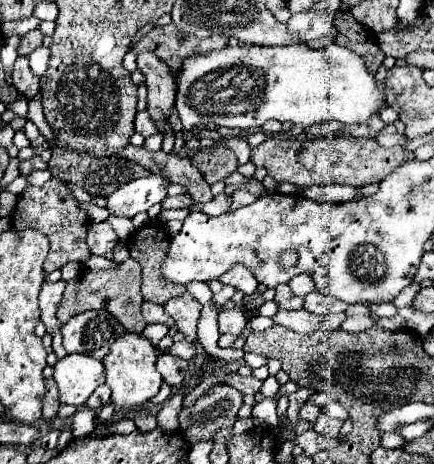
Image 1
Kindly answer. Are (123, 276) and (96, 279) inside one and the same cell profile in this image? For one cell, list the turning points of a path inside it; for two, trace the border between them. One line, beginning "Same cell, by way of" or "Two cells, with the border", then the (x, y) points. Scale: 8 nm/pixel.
Same cell, by way of (105, 278)

